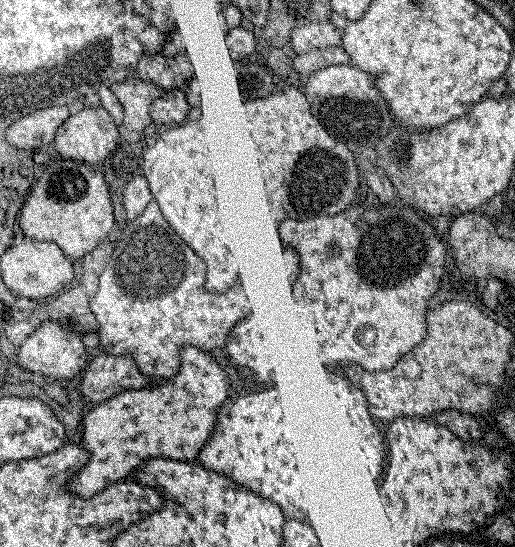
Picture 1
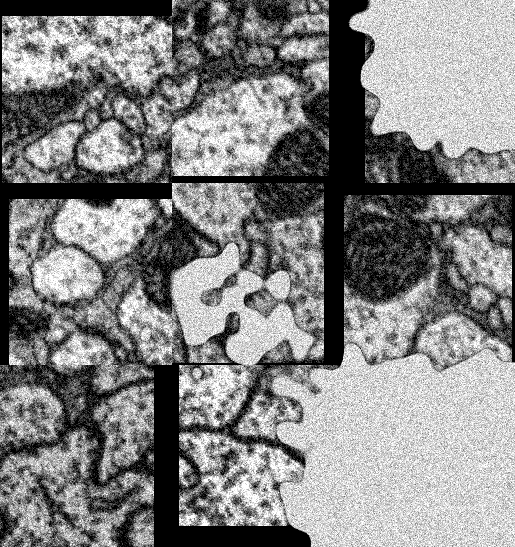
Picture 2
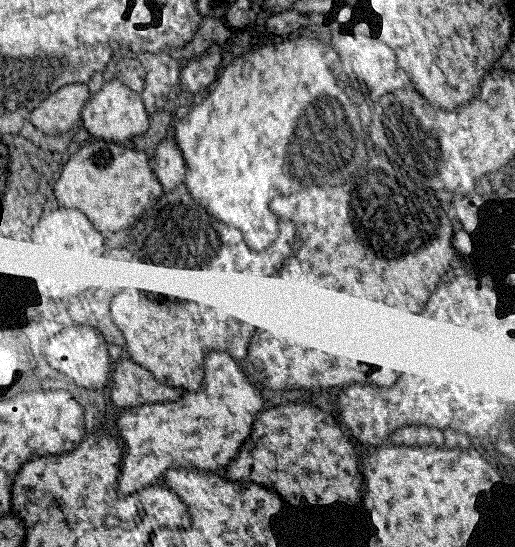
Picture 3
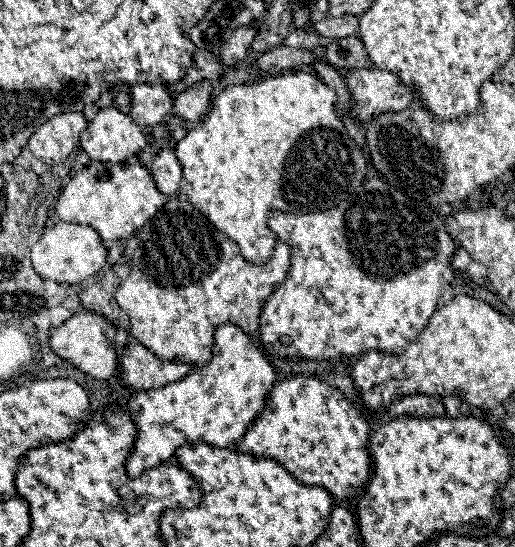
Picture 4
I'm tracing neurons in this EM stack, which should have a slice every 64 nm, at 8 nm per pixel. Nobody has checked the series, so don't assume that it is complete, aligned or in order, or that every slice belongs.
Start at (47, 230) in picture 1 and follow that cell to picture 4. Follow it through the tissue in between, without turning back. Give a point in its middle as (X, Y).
(117, 199)

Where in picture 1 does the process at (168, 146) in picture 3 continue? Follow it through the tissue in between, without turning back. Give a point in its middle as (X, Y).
(137, 195)

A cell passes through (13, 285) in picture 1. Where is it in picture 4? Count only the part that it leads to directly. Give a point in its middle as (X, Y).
(71, 253)

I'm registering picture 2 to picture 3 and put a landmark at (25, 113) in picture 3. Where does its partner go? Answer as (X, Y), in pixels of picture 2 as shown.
(22, 153)

